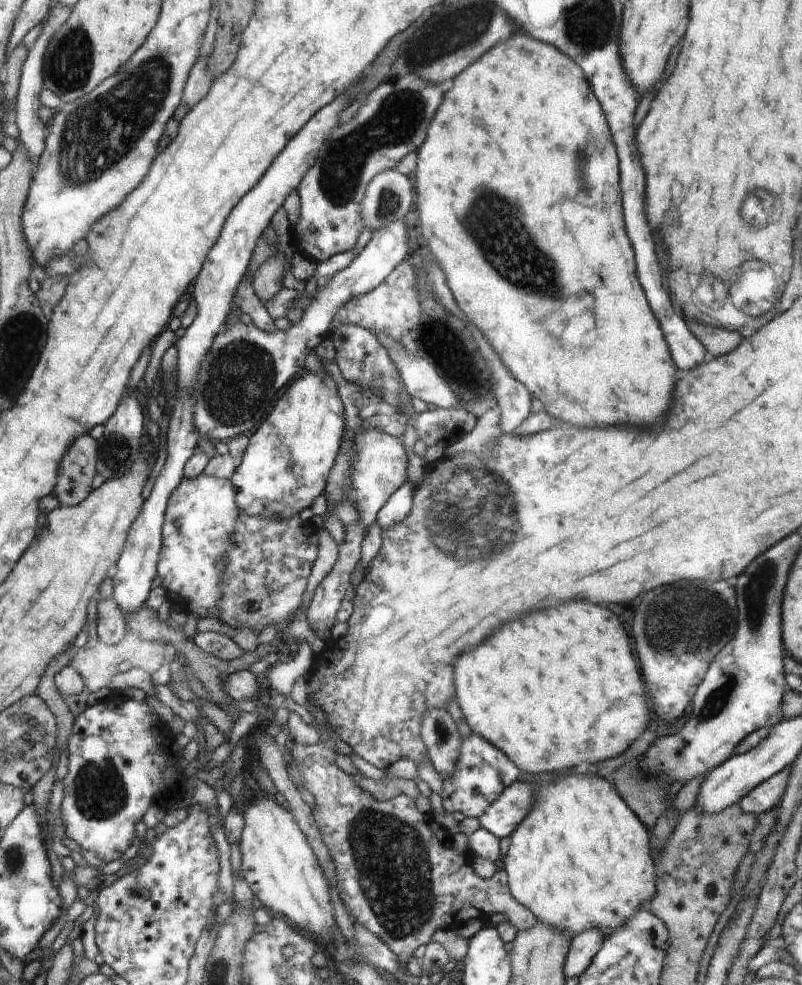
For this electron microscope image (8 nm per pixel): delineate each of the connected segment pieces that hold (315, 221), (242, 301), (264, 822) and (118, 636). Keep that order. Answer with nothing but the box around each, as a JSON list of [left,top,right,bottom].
[[292,72,448,263],[234,275,278,332],[239,794,338,952],[97,596,128,644]]

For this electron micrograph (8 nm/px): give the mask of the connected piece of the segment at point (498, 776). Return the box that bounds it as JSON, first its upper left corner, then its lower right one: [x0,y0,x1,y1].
[442,734,520,818]

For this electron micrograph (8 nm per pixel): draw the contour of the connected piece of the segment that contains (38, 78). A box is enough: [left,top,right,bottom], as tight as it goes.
[15,4,74,163]

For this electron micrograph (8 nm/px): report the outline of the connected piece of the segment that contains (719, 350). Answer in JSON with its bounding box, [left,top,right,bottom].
[687,322,743,357]

